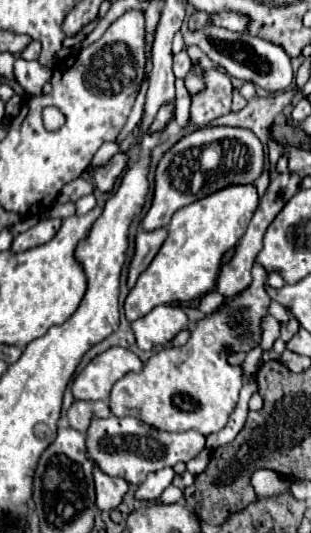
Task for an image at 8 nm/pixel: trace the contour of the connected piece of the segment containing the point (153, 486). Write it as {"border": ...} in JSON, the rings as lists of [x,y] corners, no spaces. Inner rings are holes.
{"border":[[[167,467],[167,469],[161,469],[161,471],[155,471],[151,475],[147,475],[147,479],[139,485],[139,489],[135,491],[135,499],[141,499],[141,501],[153,501],[153,499],[159,499],[163,489],[167,485],[171,485],[171,479],[175,477],[173,469]]]}

